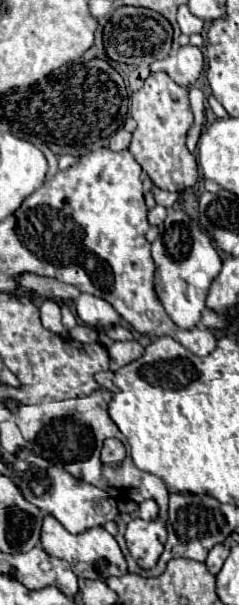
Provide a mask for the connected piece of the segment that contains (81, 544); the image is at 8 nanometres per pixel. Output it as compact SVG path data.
M44 515L42 521L42 533L40 533L40 541L42 541L42 549L56 559L64 559L72 565L72 571L76 573L76 577L84 577L84 579L106 579L112 575L124 575L126 571L126 559L120 551L120 545L116 543L116 539L104 529L104 527L92 527L80 535L72 535L68 533L52 515Z

